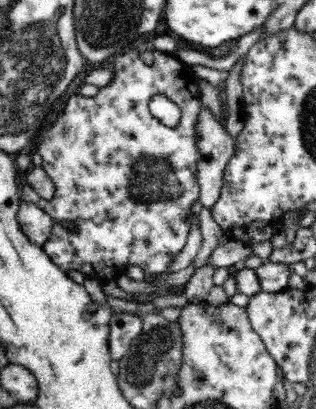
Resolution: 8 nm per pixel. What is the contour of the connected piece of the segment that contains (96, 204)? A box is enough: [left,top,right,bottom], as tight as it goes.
[21,49,203,286]

